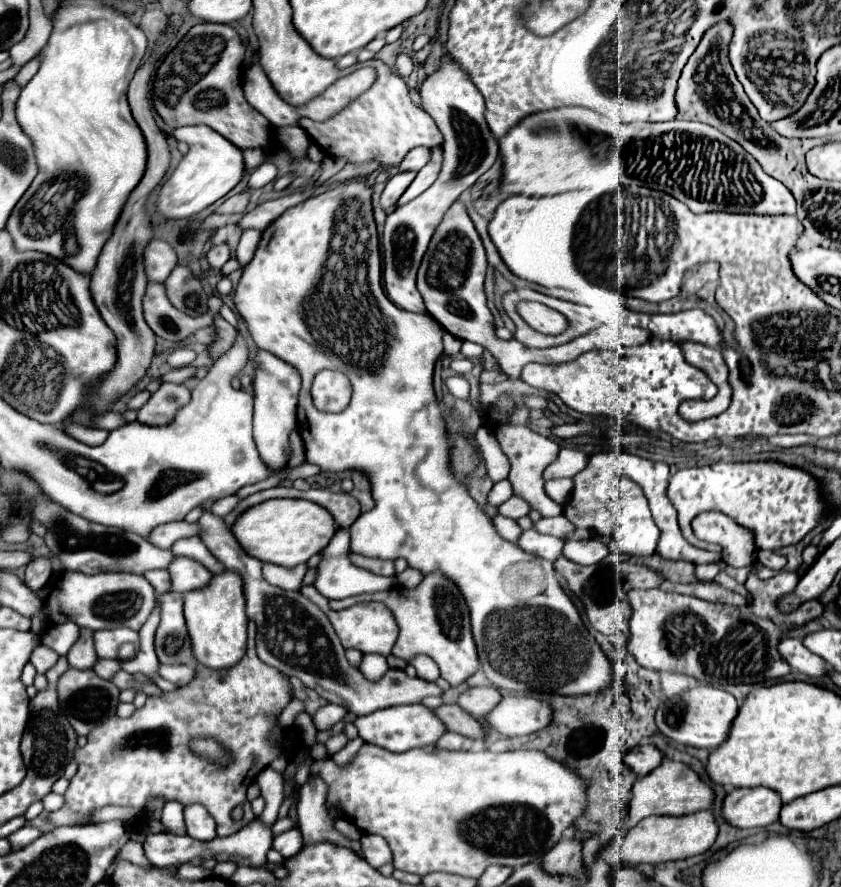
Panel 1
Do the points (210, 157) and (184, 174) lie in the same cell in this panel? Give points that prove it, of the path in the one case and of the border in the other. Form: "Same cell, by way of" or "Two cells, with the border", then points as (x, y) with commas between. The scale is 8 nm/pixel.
Same cell, by way of (196, 160)

